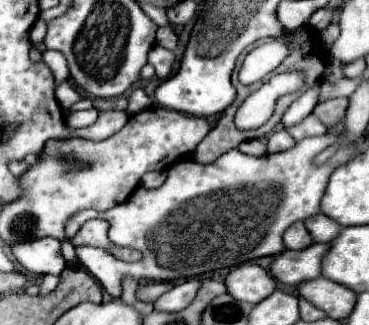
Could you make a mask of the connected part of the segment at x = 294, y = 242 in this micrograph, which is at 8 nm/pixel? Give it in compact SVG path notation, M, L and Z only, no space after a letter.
M302 222L292 224L292 226L284 232L284 246L286 246L288 250L302 250L302 248L306 248L306 246L310 246L310 244L312 244L312 238L310 238L310 234L308 234L308 230L304 228Z

